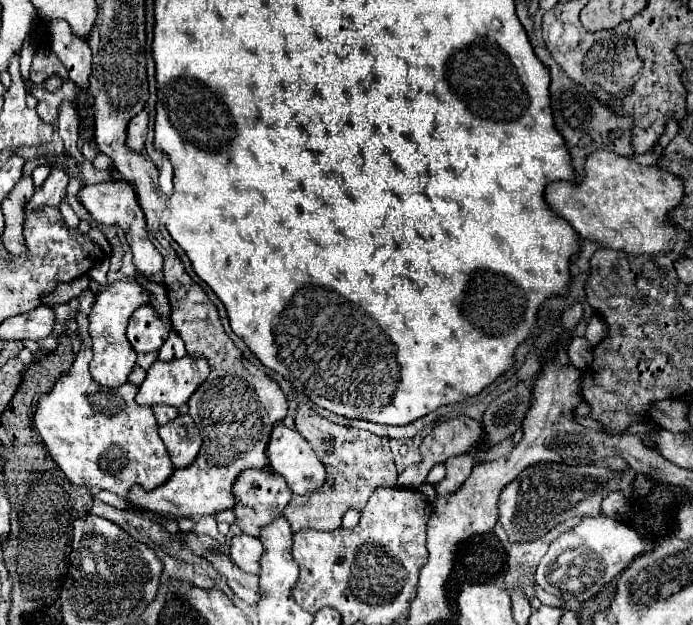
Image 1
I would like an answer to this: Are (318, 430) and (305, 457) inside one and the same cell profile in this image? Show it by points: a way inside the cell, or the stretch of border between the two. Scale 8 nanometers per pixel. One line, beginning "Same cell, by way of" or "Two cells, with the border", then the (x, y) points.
Two cells, with the border (293, 496), (301, 498), (312, 496), (326, 483), (327, 477), (324, 465), (320, 463), (314, 450), (296, 431), (296, 428)

